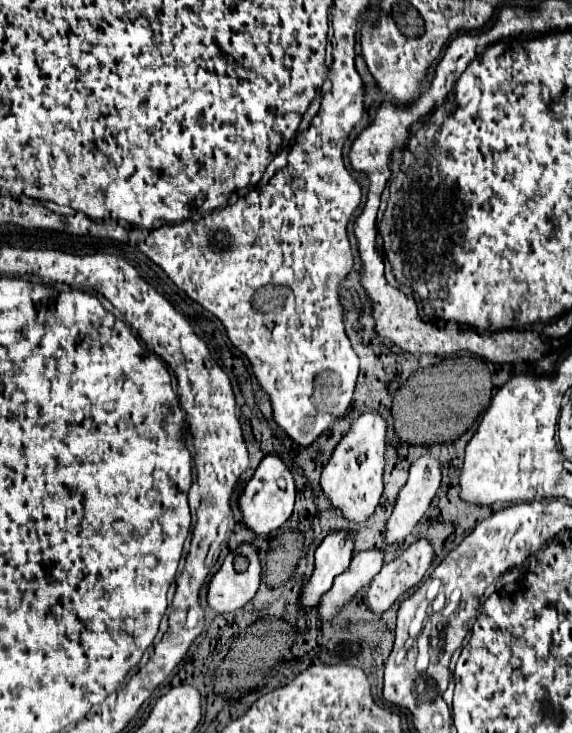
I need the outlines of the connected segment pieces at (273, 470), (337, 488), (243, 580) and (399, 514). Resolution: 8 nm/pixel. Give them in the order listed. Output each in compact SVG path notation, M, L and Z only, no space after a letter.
M274 454L266 456L238 498L238 508L244 516L244 526L252 530L254 536L272 534L290 518L294 508L294 496L296 496L296 486L290 470L278 456Z
M366 412L352 424L348 434L336 446L320 478L320 488L324 496L330 500L332 508L336 508L342 514L344 520L352 524L362 524L374 514L382 496L384 460L386 460L386 420L376 412Z
M240 546L238 552L248 558L248 568L244 572L234 570L234 552L230 552L220 566L220 570L212 576L208 584L206 602L216 614L226 614L242 608L246 602L254 598L260 586L260 558L252 546Z
M426 450L410 466L410 478L408 478L406 486L400 490L398 500L394 504L394 512L388 518L388 522L386 522L386 534L384 534L384 542L386 544L396 544L396 542L404 540L414 530L414 526L420 522L420 518L428 510L428 506L430 506L430 502L432 502L432 498L434 498L434 494L436 494L436 490L440 486L440 480L442 480L442 476L440 476L440 462L438 462L438 458L434 456L432 450Z

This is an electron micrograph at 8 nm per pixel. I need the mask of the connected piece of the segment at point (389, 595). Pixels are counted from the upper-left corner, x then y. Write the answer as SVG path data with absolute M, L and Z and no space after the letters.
M418 540L410 548L406 548L400 558L384 564L380 574L368 586L368 606L374 614L386 612L402 594L406 594L412 586L416 586L430 562L434 558L434 548L428 540Z

